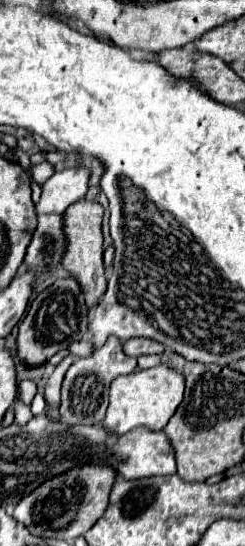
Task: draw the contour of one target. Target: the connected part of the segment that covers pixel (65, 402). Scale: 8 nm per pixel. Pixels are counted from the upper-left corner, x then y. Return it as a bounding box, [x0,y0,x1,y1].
[59,338,137,426]

